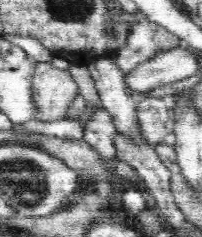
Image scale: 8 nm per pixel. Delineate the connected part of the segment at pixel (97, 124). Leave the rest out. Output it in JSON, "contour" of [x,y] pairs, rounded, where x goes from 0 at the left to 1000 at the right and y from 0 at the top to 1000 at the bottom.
{"contour":[[[485,451],[421,511],[411,591],[455,616],[465,641],[485,641],[500,671],[574,671],[564,612],[569,570],[584,565],[574,523],[545,477],[515,451]]]}

